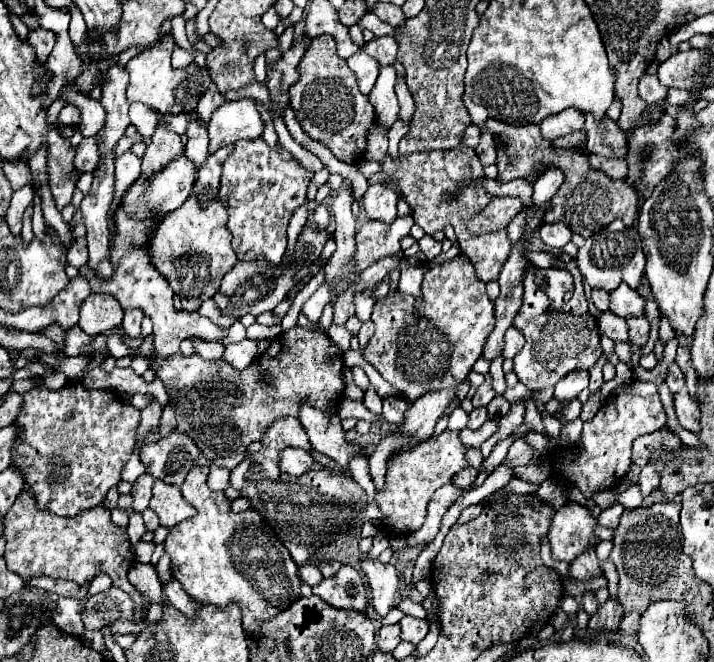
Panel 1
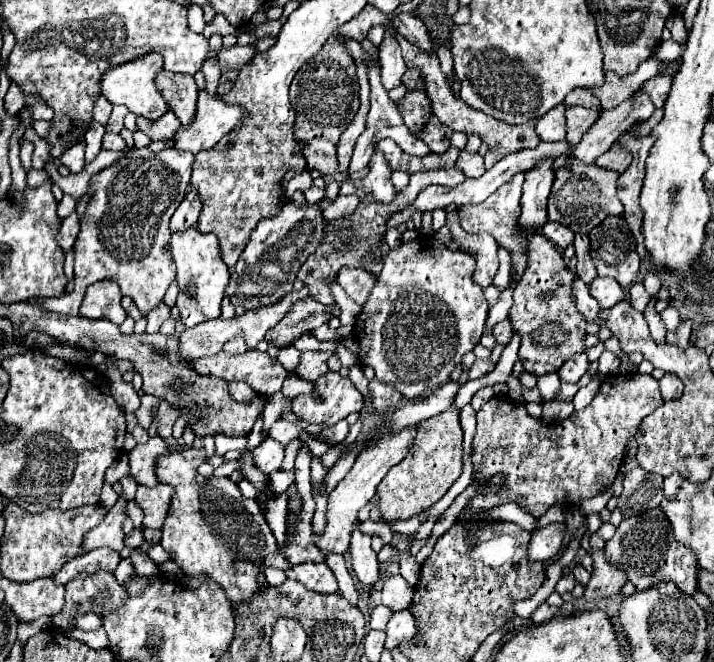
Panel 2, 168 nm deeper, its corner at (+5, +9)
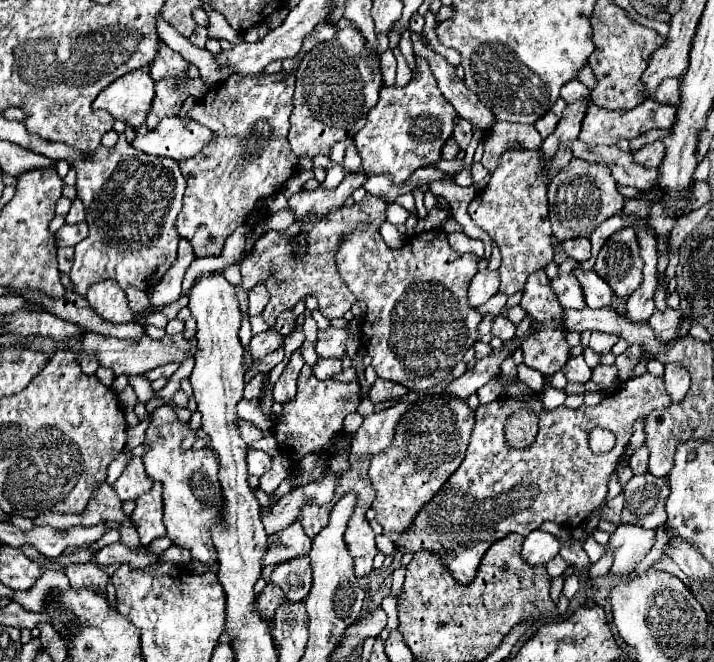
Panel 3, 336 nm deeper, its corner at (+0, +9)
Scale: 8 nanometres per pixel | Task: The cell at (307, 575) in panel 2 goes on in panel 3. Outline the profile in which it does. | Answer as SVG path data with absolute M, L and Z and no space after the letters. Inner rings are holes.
M308 555L294 557L290 561L274 565L270 581L278 585L288 601L302 601L310 591L310 559Z

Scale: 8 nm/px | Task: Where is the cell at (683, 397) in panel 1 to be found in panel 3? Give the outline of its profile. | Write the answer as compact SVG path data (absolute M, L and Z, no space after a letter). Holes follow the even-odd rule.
M668 363L664 365L664 381L666 381L666 391L672 397L672 403L680 403L690 387L690 373L682 365Z

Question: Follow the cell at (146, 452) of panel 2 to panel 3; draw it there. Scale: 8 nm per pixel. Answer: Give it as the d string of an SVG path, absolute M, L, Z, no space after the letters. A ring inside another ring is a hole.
M132 457L128 461L128 465L124 467L122 475L116 479L112 489L116 491L116 495L122 503L136 501L140 495L144 495L146 491L152 489L152 479L144 471L142 457Z

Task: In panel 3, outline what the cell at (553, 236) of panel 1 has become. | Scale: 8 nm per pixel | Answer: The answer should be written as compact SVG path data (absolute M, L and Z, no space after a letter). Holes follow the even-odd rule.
M570 239L570 241L564 241L562 243L562 249L568 253L568 257L576 259L578 263L582 261L588 261L590 259L590 239Z

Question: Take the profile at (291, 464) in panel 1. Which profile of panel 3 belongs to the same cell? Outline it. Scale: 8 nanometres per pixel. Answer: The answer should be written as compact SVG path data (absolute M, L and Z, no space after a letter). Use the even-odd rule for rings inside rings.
M248 449L246 461L248 461L250 475L256 475L256 477L262 477L270 469L270 465L272 465L270 455L264 453L264 451L260 451L260 449Z

